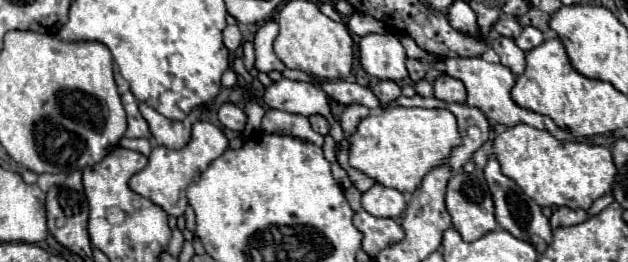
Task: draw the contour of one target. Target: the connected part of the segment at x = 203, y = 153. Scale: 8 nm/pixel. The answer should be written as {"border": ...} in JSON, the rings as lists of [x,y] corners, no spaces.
{"border":[[[196,122],[192,126],[192,138],[184,148],[170,150],[166,146],[154,146],[148,156],[146,168],[142,168],[140,172],[136,172],[130,178],[130,188],[134,192],[138,192],[140,196],[152,200],[154,204],[162,206],[168,214],[180,216],[180,214],[184,214],[184,210],[188,206],[186,188],[190,184],[198,182],[200,174],[208,168],[208,164],[214,158],[218,158],[226,148],[228,148],[228,140],[218,126],[214,126],[210,122]]]}

